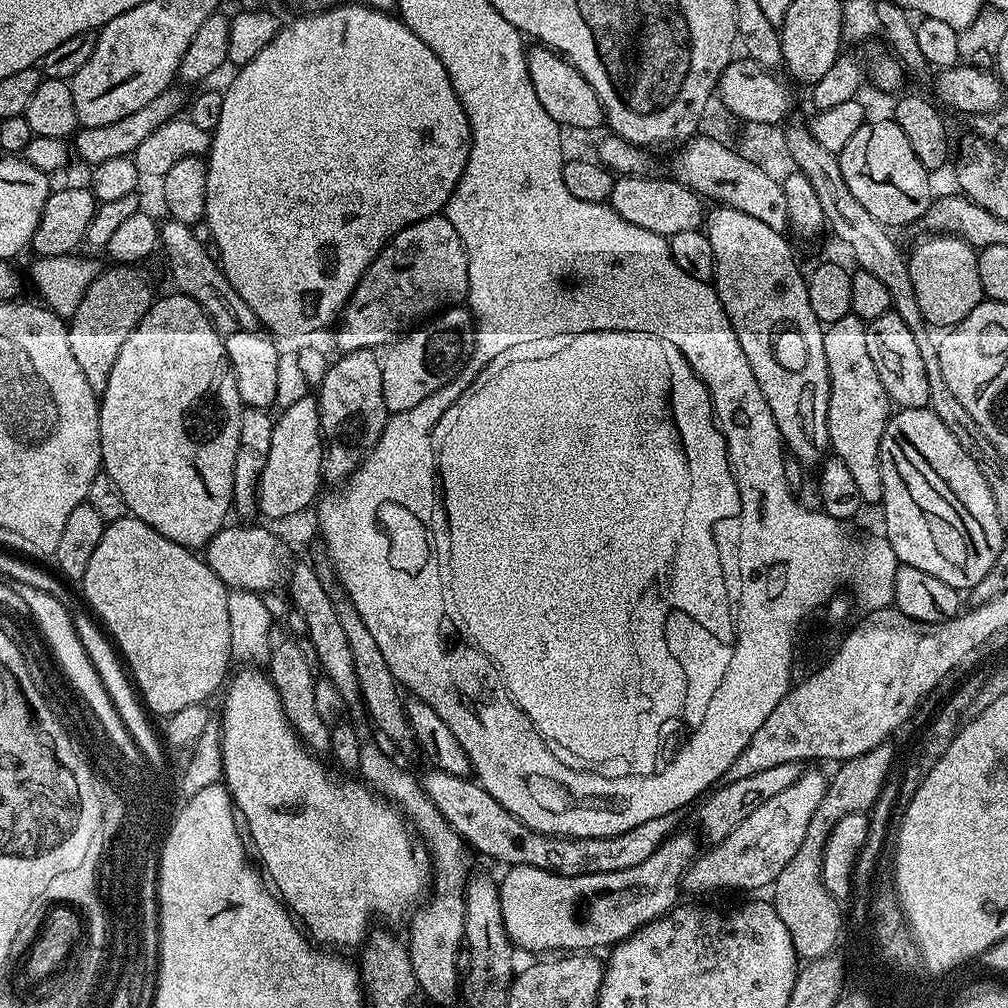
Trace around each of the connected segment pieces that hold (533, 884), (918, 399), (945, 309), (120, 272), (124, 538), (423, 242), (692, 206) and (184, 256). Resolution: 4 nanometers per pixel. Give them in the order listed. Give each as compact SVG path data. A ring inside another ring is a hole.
M674 834L663 841L661 846L656 849L654 854L649 856L646 861L641 862L641 864L638 864L637 866L616 870L616 872L594 873L582 876L562 876L549 869L540 869L528 865L514 865L507 867L505 869L506 874L503 878L499 879L497 888L499 890L499 902L502 904L503 924L506 926L508 937L511 938L515 947L518 947L519 949L521 947L530 952L540 952L536 954L546 954L549 953L546 952L548 950L554 950L553 952L590 952L593 950L600 950L596 948L602 948L604 946L606 946L605 948L613 947L629 937L630 934L636 932L643 925L656 920L660 916L664 916L665 913L671 911L672 908L677 905L678 900L676 900L676 898L678 894L680 895L679 886L683 881L685 870L688 869L689 865L692 864L692 861L696 859L699 850L700 846L698 846L694 837Z
M887 312L882 314L882 318L867 321L866 346L870 349L870 358L874 358L874 366L878 366L878 378L882 378L882 386L886 386L886 394L893 405L900 408L929 407L929 383L921 353L909 327L898 313Z
M932 234L926 239L907 257L909 276L925 322L933 329L947 330L961 324L985 299L982 278L978 278L978 252L958 236Z
M136 266L105 267L86 290L77 312L67 321L70 351L74 353L82 374L86 374L90 390L97 394L106 390L110 370L114 370L114 362L118 362L118 354L126 338L130 338L138 322L142 322L149 306L154 303L152 288L140 271Z
M129 514L120 520L111 521L105 527L102 542L98 542L98 546L94 549L94 555L90 557L90 566L86 566L82 587L84 587L84 596L88 599L89 605L87 604L87 607L98 617L99 623L106 629L121 657L126 661L127 671L130 673L131 679L138 689L138 695L149 713L155 714L157 712L161 718L170 717L178 710L183 710L185 706L211 701L211 696L216 691L219 693L225 687L226 677L229 675L228 663L231 662L232 656L234 657L232 639L230 638L229 589L218 578L218 574L214 574L214 570L210 570L207 560L197 555L193 549L184 548L178 542L170 542L170 538L158 534L158 530L146 526L146 522Z
M437 214L407 224L384 245L344 305L334 328L339 351L379 349L379 344L395 341L398 334L407 333L425 318L449 306L463 305L468 299L469 282L468 255L447 215Z
M651 175L621 176L613 183L610 203L619 216L642 230L650 230L665 238L679 234L681 230L700 228L706 220L706 204L685 184L679 184L675 178L651 180Z
M171 218L165 221L160 224L160 243L162 252L164 250L164 256L168 259L168 272L172 275L173 282L176 283L175 291L181 296L194 298L194 302L202 306L202 310L208 315L216 331L225 338L235 332L257 331L258 321L254 310L250 310L250 306L242 302L234 286L230 286L230 282L224 276L224 269L220 267L209 245L207 243L204 245L192 233L195 231L189 225Z

